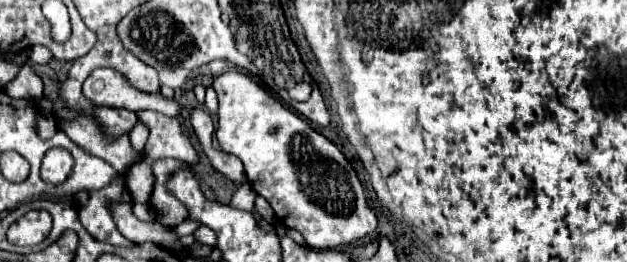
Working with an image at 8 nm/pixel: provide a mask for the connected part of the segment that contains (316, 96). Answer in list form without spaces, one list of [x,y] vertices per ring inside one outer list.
[[[314,85],[312,89],[312,95],[308,101],[304,103],[296,103],[292,101],[292,109],[296,109],[296,112],[300,115],[304,115],[308,121],[312,121],[314,125],[318,127],[326,127],[330,123],[330,115],[326,111],[326,105],[324,105],[324,99],[320,95],[320,89]]]

